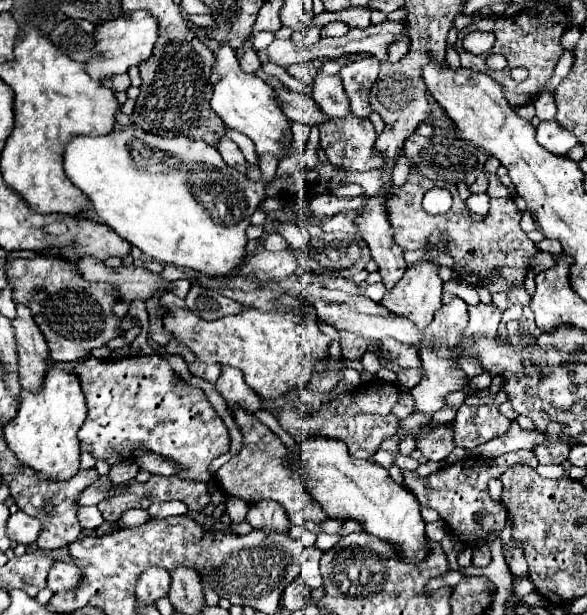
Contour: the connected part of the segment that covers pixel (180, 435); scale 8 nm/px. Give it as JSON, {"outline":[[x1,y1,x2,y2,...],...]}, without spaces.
{"outline":[[147,354,147,356,125,356,117,360,113,358,97,360,93,356,87,356,73,368,73,374,81,380,81,388,85,392,89,408,87,420,77,432,79,446,81,450,91,452,95,460,105,460,113,466,123,460,133,460,137,450,147,450,177,462,183,468,183,472,179,472,181,478,209,482,207,468,217,456,229,452,229,432,219,414,205,398,203,390,183,382,171,370,167,360,163,360,161,356]]}

